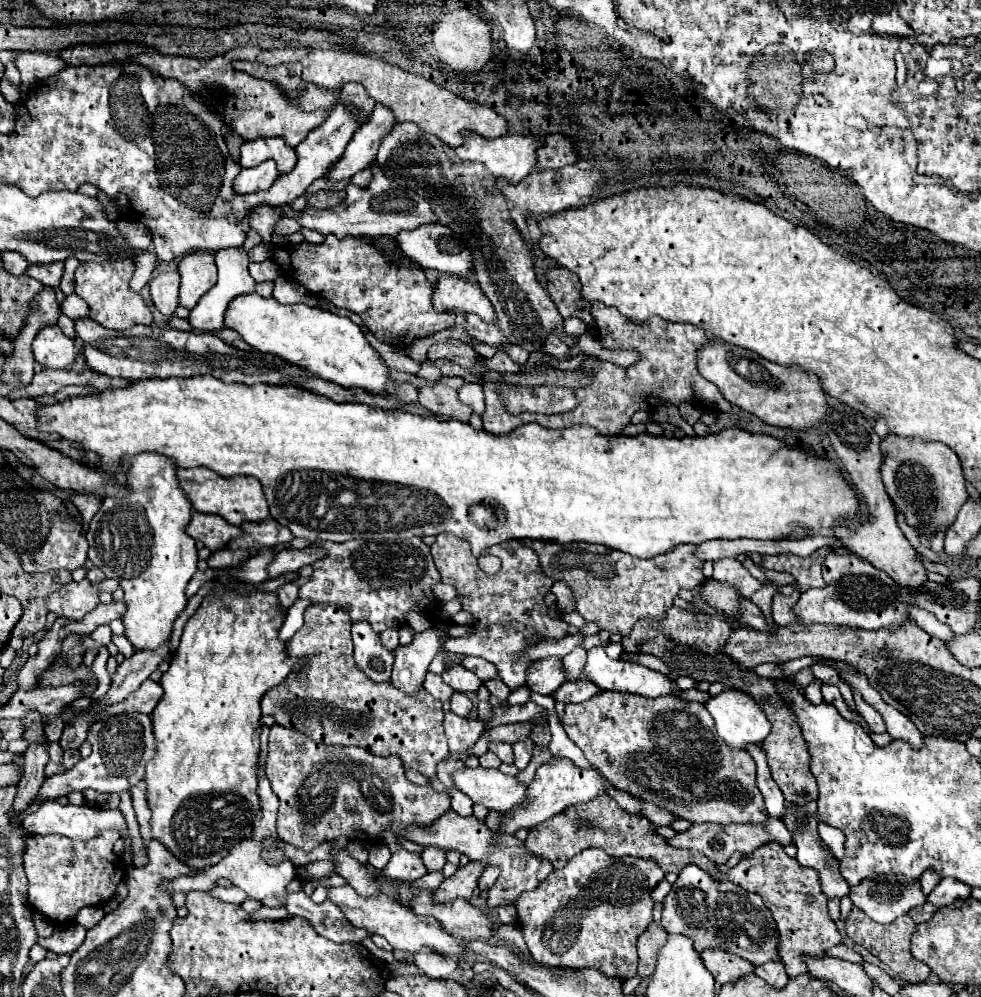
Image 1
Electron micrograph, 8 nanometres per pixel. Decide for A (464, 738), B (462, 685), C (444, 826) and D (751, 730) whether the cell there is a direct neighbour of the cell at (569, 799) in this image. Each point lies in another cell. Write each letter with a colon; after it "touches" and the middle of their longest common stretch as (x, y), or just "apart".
A: apart
B: apart
C: touches (506, 832)
D: apart

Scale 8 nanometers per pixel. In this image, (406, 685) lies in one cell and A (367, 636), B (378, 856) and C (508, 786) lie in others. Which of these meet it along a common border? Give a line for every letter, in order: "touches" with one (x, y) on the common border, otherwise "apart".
A: touches (392, 665)
B: apart
C: apart

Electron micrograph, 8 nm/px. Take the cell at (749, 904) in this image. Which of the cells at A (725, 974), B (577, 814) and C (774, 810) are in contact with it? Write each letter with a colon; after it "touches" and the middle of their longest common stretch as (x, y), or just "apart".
A: touches (731, 953)
B: touches (699, 867)
C: apart

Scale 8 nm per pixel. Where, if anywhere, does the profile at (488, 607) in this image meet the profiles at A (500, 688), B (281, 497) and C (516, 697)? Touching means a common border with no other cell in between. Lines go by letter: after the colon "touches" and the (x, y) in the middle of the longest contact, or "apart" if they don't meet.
A: touches (505, 684)
B: touches (461, 539)
C: touches (517, 687)

